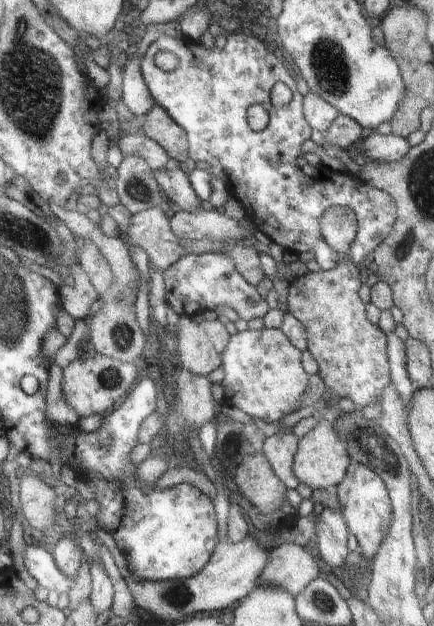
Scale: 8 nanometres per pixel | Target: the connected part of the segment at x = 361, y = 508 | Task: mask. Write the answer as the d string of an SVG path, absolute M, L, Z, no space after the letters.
M358 463L350 466L344 480L340 481L338 487L336 491L338 492L341 515L345 519L349 533L356 537L357 551L364 559L373 561L390 532L392 517L394 516L386 483L374 470Z

